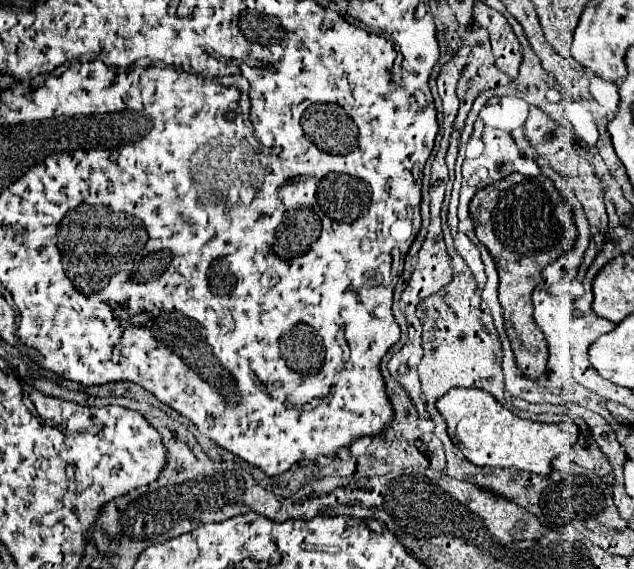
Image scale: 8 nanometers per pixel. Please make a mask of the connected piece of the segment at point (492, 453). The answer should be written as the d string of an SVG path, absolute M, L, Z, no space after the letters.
M451 388L437 400L437 410L447 422L449 436L459 442L463 456L477 466L507 466L547 476L553 470L551 460L579 438L579 426L573 420L559 424L523 420L479 388Z

